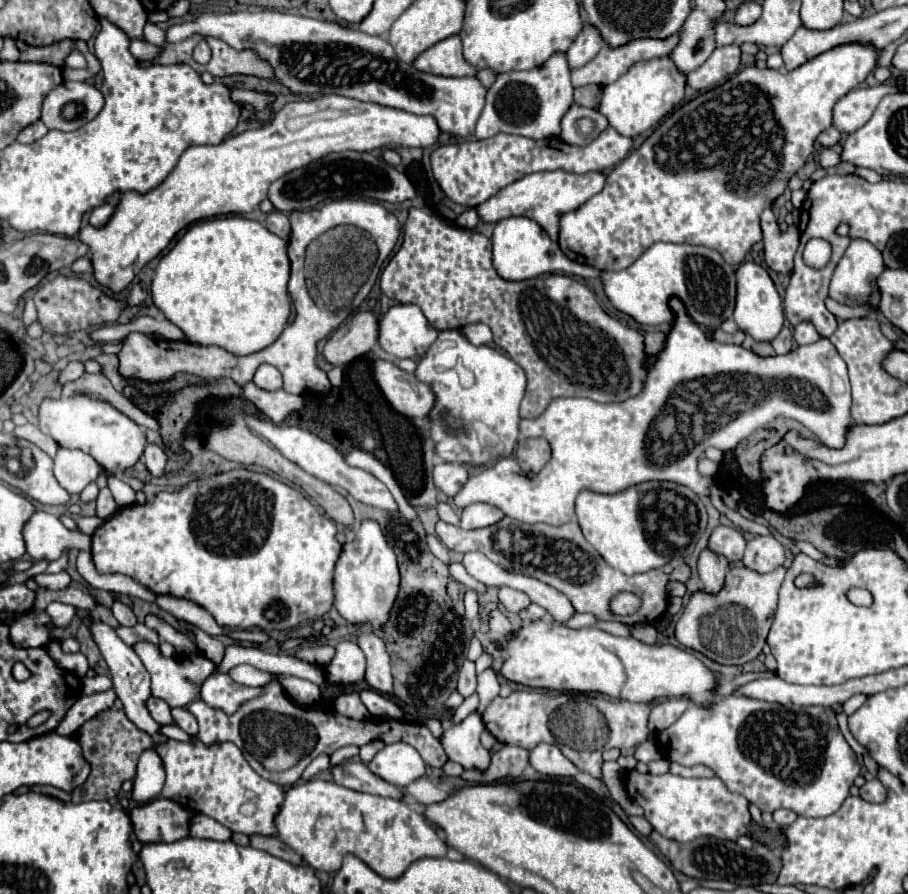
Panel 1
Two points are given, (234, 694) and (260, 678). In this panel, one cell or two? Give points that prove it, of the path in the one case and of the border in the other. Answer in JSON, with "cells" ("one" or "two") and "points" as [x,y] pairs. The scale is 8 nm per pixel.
{"cells":"two","points":[[227,674],[227,676],[231,677],[231,680],[233,682],[242,685],[247,685],[250,687],[264,686]]}

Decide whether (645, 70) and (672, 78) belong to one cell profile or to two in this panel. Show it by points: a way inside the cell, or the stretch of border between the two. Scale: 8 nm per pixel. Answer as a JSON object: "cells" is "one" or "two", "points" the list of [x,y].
{"cells":"one","points":[[657,82]]}

